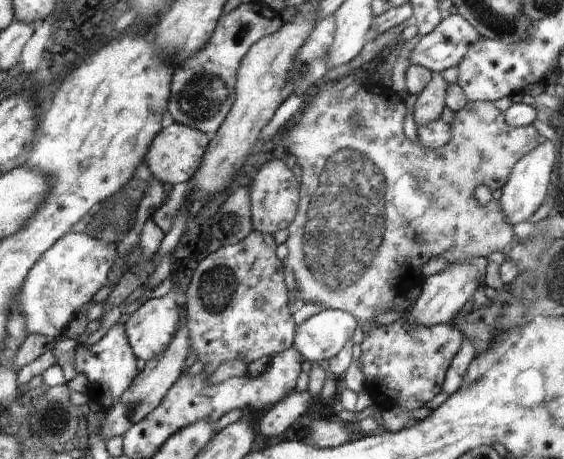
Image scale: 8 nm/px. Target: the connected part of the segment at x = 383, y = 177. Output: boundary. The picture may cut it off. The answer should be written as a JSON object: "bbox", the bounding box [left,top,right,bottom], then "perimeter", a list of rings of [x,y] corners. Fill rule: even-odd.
{"bbox":[279,83,539,335],"perimeter":[[[324,83],[318,87],[317,93],[308,101],[307,105],[300,109],[300,117],[289,127],[280,133],[282,134],[282,147],[279,148],[280,155],[289,157],[293,155],[297,159],[302,171],[302,182],[300,187],[299,213],[295,221],[289,224],[289,231],[286,240],[288,254],[286,256],[286,266],[289,266],[294,273],[296,285],[298,287],[297,295],[304,303],[321,303],[323,309],[332,308],[349,312],[357,321],[357,325],[362,329],[364,335],[371,330],[375,330],[383,322],[395,316],[389,312],[389,307],[393,303],[398,304],[404,295],[409,295],[413,287],[425,287],[428,278],[425,277],[425,267],[429,267],[429,259],[433,257],[445,257],[449,262],[460,262],[461,260],[471,258],[482,258],[487,255],[503,252],[503,249],[513,241],[513,224],[504,214],[500,200],[479,201],[473,195],[473,190],[478,185],[487,185],[492,191],[498,187],[503,187],[514,163],[519,161],[521,156],[530,152],[535,146],[539,145],[537,129],[533,124],[528,126],[512,126],[504,120],[504,112],[495,107],[493,102],[475,101],[467,104],[455,112],[453,122],[450,124],[450,138],[446,144],[437,149],[423,147],[421,144],[411,142],[403,133],[403,120],[407,109],[405,108],[405,99],[383,83],[368,83],[361,87],[355,95],[345,99],[343,92],[332,87],[334,83]],[[356,116],[360,124],[356,128],[350,126],[350,120]]]}

